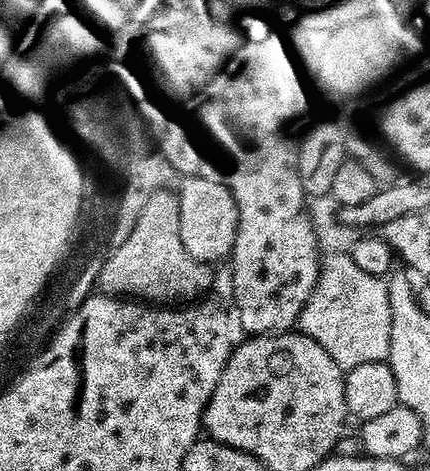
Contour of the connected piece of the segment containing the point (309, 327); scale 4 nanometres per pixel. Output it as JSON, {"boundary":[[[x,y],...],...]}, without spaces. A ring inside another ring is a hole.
{"boundary":[[[348,252],[331,253],[328,257],[326,254],[319,267],[319,278],[301,311],[297,325],[304,335],[319,343],[344,371],[361,363],[387,361],[391,334],[387,282],[383,277],[374,277],[361,271],[360,267],[353,263]]]}

